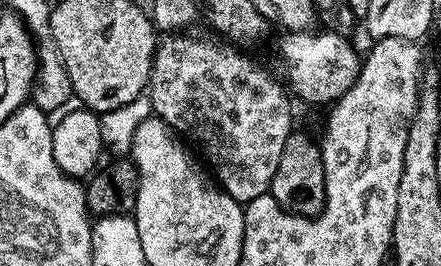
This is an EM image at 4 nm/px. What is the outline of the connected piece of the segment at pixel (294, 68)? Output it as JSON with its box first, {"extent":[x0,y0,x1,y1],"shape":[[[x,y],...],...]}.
{"extent":[279,29,361,105],"shape":[[[334,29],[326,30],[316,30],[314,33],[292,31],[282,36],[284,39],[279,43],[279,59],[283,62],[282,78],[296,100],[299,98],[307,103],[331,105],[357,81],[361,55],[355,52],[355,47],[347,40],[346,34]]]}

